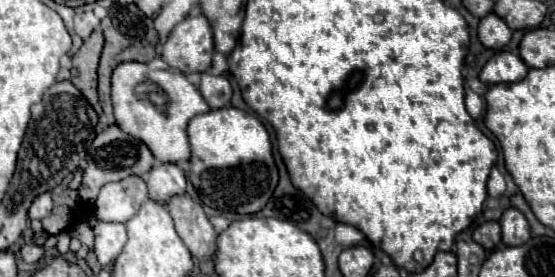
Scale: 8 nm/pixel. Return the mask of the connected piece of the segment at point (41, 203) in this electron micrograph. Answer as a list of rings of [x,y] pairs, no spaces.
[[[41,193],[33,199],[31,207],[29,207],[29,219],[45,219],[53,209],[51,203],[51,193]]]

